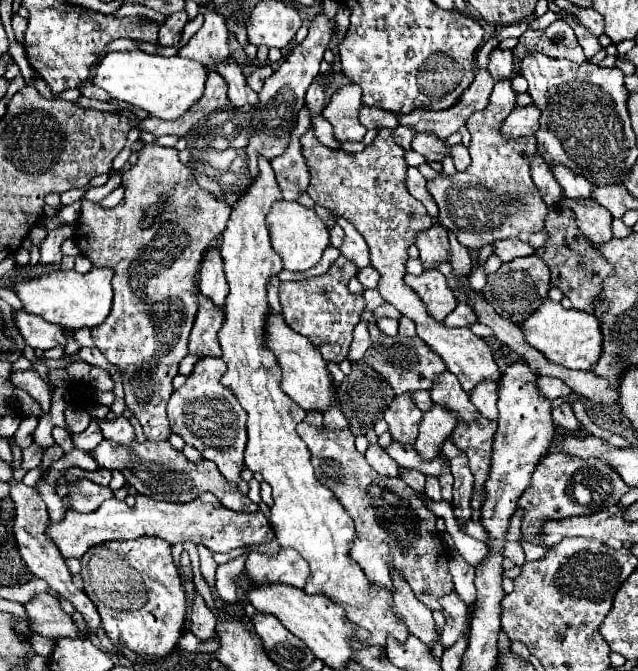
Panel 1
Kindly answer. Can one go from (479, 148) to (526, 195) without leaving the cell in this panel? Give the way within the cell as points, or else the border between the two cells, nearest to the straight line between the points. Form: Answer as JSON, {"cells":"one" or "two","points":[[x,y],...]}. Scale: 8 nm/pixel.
{"cells":"one","points":[[493,154],[513,185]]}

